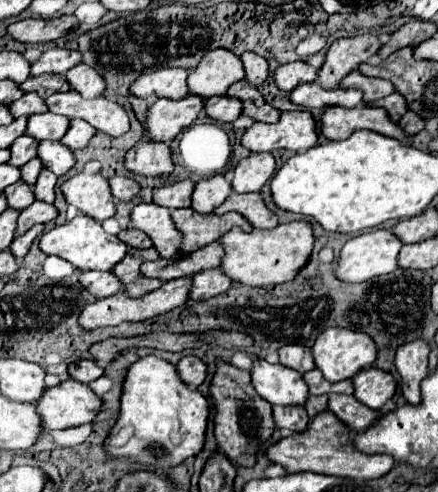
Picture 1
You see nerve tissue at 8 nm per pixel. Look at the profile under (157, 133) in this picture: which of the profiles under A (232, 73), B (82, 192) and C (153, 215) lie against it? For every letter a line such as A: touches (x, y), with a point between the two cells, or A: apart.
A: touches (197, 96)
B: apart
C: apart

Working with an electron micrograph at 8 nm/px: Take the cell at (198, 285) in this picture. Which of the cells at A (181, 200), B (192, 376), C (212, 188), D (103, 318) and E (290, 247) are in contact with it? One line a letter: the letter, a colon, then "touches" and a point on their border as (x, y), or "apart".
A: apart
B: apart
C: apart
D: touches (189, 289)
E: touches (225, 275)

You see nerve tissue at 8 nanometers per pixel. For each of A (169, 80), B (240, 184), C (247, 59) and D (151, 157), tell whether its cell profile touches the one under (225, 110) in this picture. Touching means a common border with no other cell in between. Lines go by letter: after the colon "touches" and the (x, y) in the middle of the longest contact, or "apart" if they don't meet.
A: apart
B: apart
C: apart
D: apart

